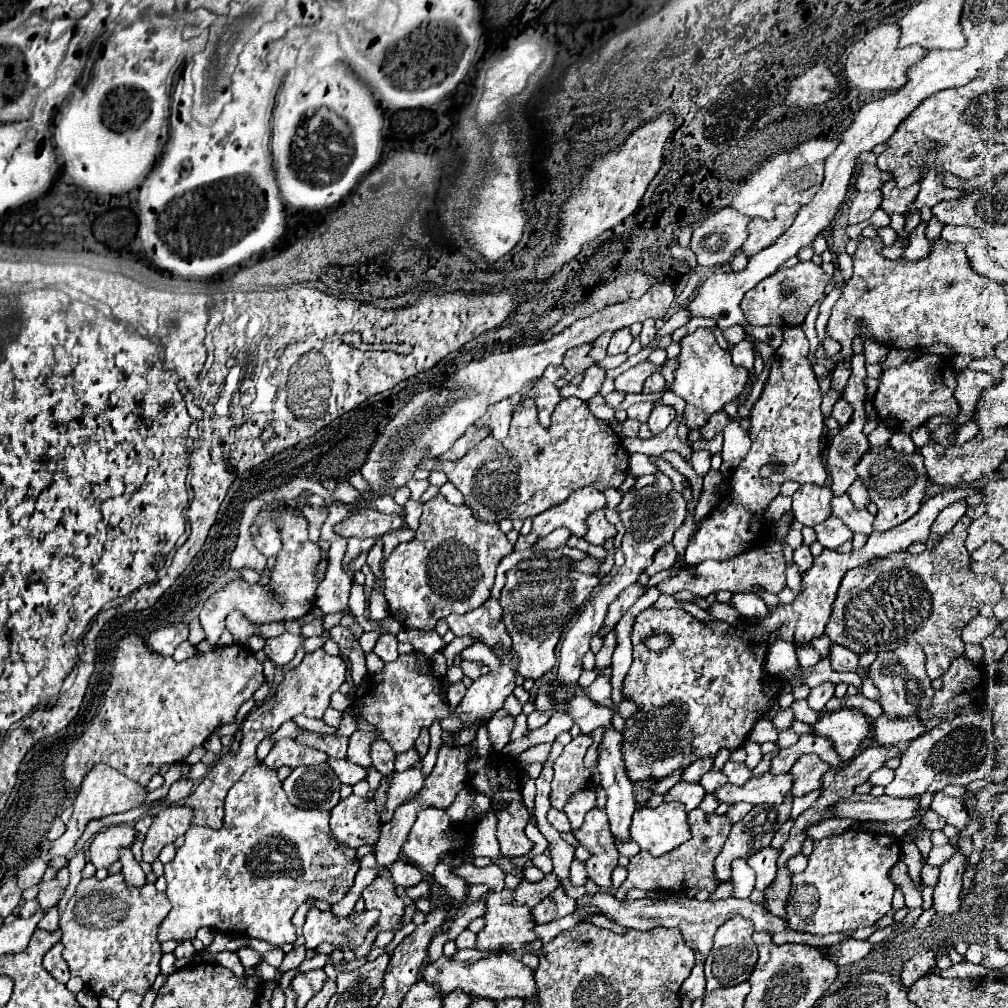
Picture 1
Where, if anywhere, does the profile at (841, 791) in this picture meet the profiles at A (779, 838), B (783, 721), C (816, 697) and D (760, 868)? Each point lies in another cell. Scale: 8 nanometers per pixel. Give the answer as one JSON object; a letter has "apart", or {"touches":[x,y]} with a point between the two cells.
{"A":{"touches":[788,835]},"B":"apart","C":"apart","D":{"touches":[777,858]}}

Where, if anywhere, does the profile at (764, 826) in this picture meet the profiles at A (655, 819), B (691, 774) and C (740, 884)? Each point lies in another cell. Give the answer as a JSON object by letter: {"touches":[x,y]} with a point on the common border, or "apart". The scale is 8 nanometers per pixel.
{"A":"apart","B":"apart","C":{"touches":[731,862]}}

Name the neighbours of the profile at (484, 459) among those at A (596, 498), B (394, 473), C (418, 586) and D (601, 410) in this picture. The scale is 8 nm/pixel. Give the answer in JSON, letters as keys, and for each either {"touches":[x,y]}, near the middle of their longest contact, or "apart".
{"A":{"touches":[568,497]},"B":{"touches":[429,455]},"C":{"touches":[476,517]},"D":{"touches":[595,414]}}

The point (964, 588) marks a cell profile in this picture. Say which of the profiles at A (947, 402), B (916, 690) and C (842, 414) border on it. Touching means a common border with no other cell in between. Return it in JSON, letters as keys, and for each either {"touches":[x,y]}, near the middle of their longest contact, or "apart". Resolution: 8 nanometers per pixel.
{"A":"apart","B":{"touches":[921,649]},"C":"apart"}

